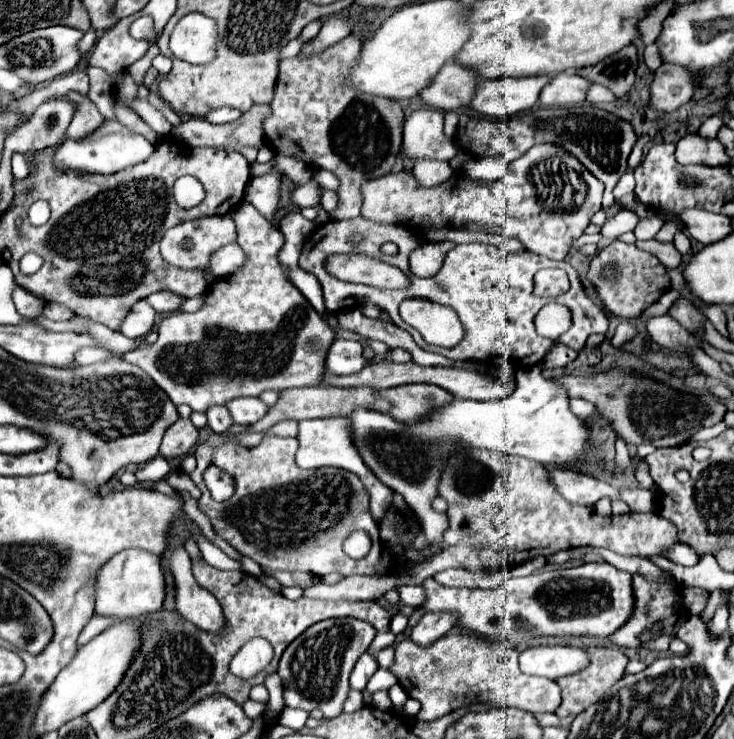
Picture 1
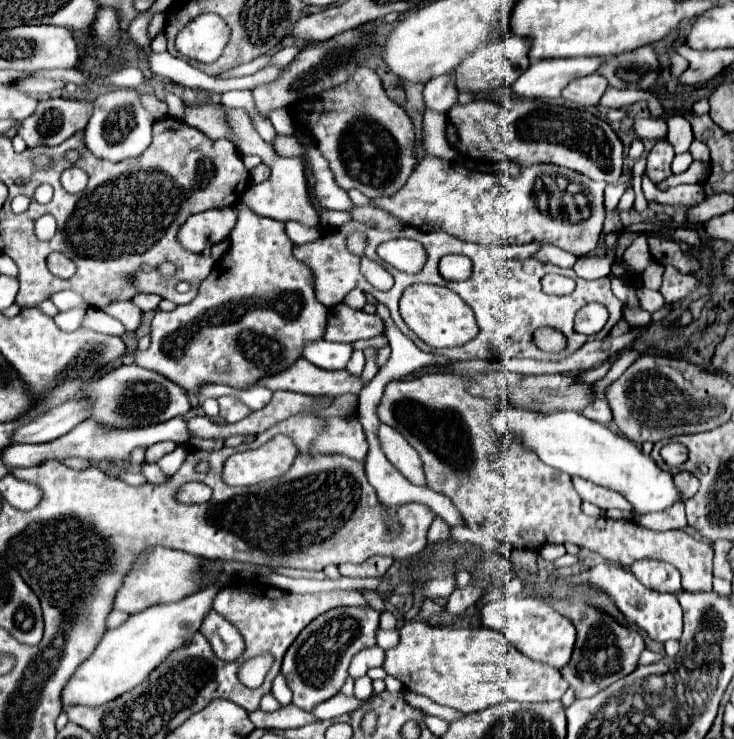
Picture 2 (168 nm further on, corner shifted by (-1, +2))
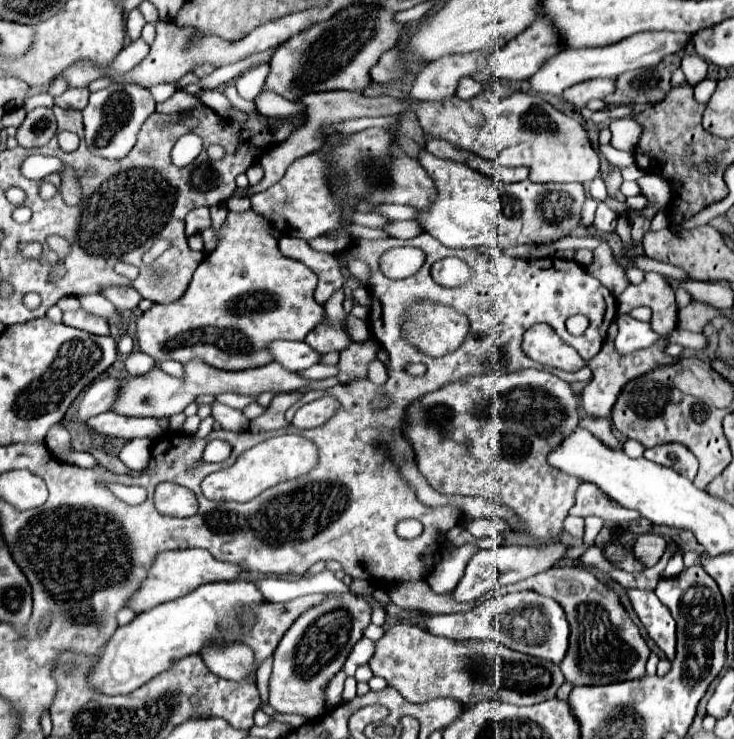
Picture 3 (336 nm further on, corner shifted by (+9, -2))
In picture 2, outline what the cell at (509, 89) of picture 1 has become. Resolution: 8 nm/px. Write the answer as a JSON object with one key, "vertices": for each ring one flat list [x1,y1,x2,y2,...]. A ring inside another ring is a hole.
{"vertices":[[534,59,510,89,522,99,556,99,572,79,594,73,608,59]]}

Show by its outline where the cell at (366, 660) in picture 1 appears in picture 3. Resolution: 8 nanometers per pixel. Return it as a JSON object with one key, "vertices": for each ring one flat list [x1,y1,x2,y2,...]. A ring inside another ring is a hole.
{"vertices":[[362,637,362,639,354,645,352,653,348,655,348,659,346,659,346,663,344,663,346,675,354,675,354,671,356,671,360,665,366,665,372,655,374,655,374,641]]}

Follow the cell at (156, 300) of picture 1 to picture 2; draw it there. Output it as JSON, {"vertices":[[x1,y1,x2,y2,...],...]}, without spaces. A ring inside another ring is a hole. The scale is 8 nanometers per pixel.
{"vertices":[[140,293,140,295,136,295,132,299,132,303,138,305,142,311,156,311,158,305,160,305,160,301,162,301,160,295,144,295,144,293]]}

